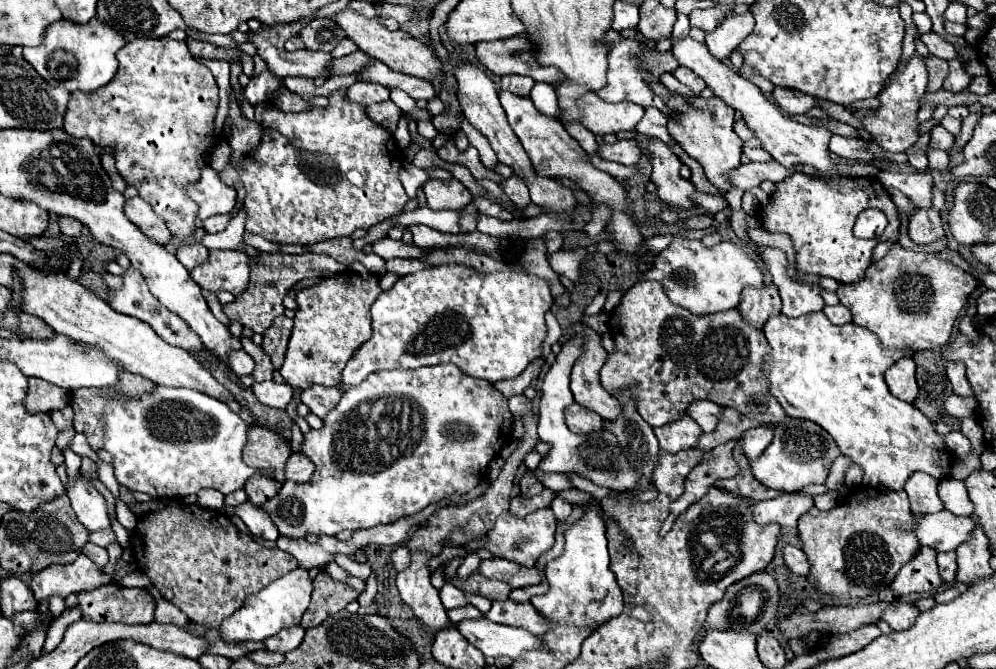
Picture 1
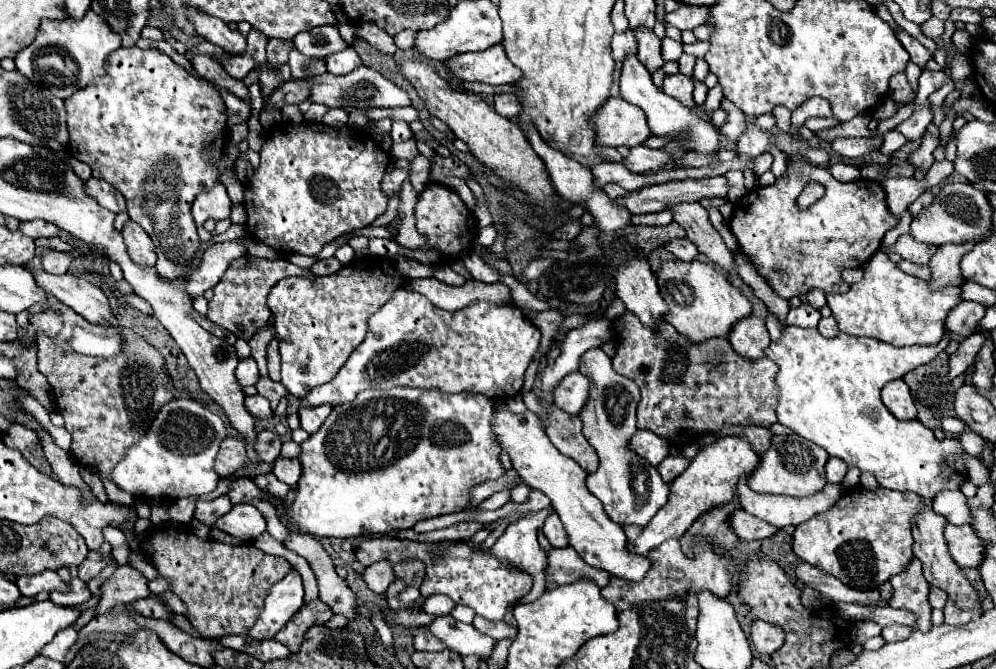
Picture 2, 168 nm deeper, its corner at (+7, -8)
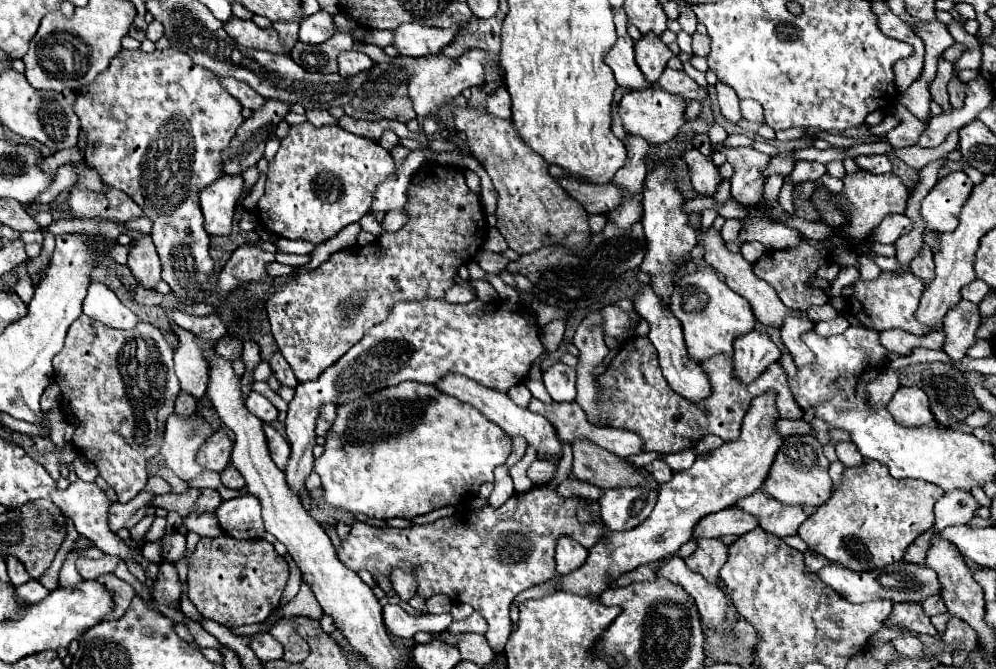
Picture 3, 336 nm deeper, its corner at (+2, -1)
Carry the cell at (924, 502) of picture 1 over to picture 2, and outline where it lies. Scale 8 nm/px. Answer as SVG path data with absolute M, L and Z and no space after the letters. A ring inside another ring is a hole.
M923 500L921 510L917 510L917 514L913 516L913 528L911 528L913 538L915 538L913 554L923 562L923 574L925 574L925 578L931 586L943 588L949 594L949 598L953 598L957 602L957 606L971 608L977 602L977 592L975 592L973 586L969 586L967 578L963 578L959 566L949 556L949 550L947 550L947 544L945 544L945 538L943 538L943 526L945 524L947 524L945 518L935 514L935 510L931 508L931 502Z

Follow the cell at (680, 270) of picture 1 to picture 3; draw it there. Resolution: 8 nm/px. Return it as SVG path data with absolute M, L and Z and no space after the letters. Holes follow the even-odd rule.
M702 269L690 275L684 275L682 281L676 281L670 311L682 323L684 341L690 359L696 363L704 363L714 355L732 355L732 343L736 337L748 333L756 325L756 317L750 309L750 303L734 293L712 269ZM704 293L706 301L698 305L690 295Z

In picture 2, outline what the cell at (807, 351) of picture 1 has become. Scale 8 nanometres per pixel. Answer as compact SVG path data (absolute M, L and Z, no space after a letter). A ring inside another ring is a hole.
M785 326L785 328L783 328L781 338L779 338L777 342L771 342L771 344L767 346L767 350L765 350L765 356L767 356L767 358L771 358L771 360L779 366L779 372L777 372L777 376L775 376L775 384L777 384L777 390L779 390L779 396L777 396L777 400L779 400L779 402L777 402L777 408L775 408L777 418L779 418L779 422L781 422L783 426L791 428L791 430L793 430L793 432L797 432L799 436L803 436L803 438L807 438L807 440L815 442L817 446L825 448L831 456L837 456L837 458L845 460L849 466L855 466L855 468L859 468L861 472L871 472L871 474L877 478L877 482L879 482L879 486L881 486L881 488L891 488L891 490L899 490L899 492L915 492L915 494L923 496L925 500L935 498L941 490L955 490L955 488L959 488L959 486L965 482L965 478L967 478L965 464L963 464L963 460L959 458L959 454L963 452L963 448L961 448L959 440L953 440L953 438L937 440L937 438L933 436L933 432L931 432L927 426L923 426L919 420L899 420L899 418L895 418L895 416L887 410L887 406L881 402L881 396L879 396L879 394L881 394L881 388L883 388L889 380L901 378L903 374L907 374L907 370L913 370L915 366L921 366L921 364L931 362L931 360L933 360L933 358L935 358L941 350L945 350L945 346L947 346L949 338L951 338L951 332L947 330L947 332L945 332L945 338L943 338L937 346L905 346L905 348L897 348L897 346L883 344L883 342L873 340L873 338L849 336L849 334L843 334L843 332L839 332L835 338L825 338L825 336L821 336L821 334L819 334L819 330L817 330L817 328L797 328L797 326Z

